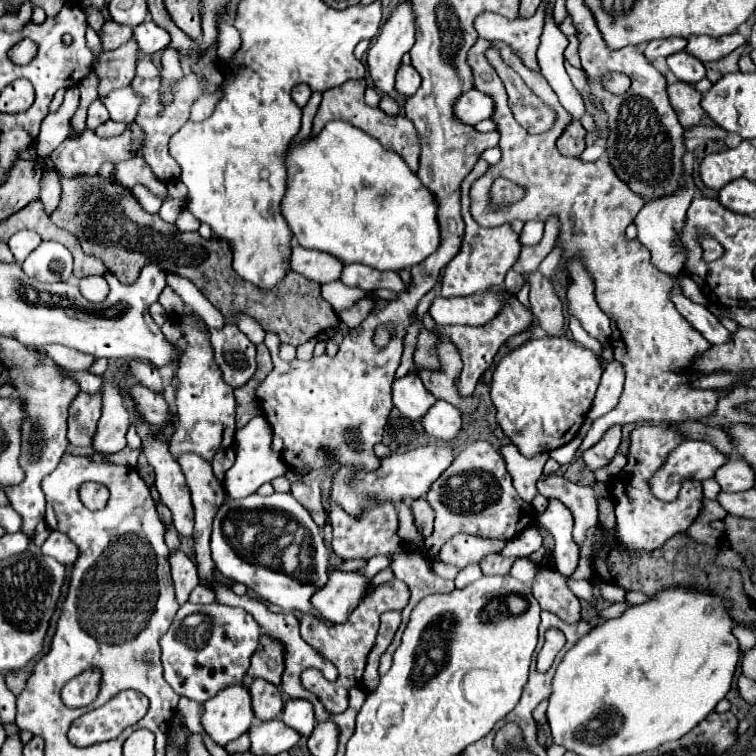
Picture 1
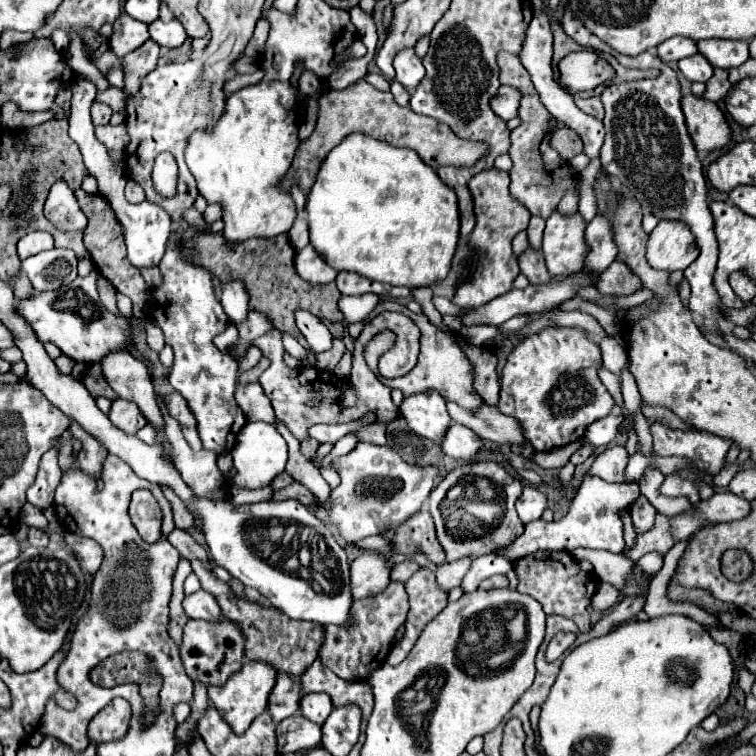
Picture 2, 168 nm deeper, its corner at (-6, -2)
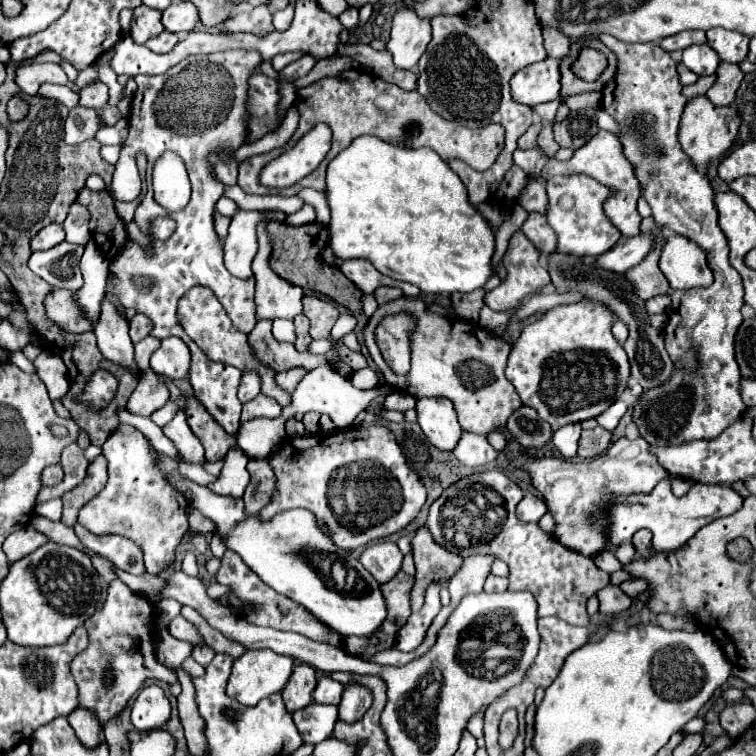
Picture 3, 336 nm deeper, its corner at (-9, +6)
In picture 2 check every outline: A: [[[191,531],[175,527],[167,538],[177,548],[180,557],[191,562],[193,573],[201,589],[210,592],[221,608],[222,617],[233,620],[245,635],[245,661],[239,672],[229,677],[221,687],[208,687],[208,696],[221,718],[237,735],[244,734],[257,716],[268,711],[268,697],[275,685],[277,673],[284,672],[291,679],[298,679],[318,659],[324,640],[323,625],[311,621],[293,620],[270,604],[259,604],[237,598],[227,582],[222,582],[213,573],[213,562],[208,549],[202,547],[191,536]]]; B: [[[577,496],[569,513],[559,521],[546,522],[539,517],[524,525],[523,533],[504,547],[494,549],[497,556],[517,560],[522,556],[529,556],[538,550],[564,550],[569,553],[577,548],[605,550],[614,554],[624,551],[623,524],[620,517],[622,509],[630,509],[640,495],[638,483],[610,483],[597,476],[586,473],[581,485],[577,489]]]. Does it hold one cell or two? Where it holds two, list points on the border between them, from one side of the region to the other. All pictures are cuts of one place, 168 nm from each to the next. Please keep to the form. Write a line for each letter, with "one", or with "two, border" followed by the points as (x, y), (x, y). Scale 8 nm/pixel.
A: two, border (245, 660), (264, 661), (278, 672)
B: one

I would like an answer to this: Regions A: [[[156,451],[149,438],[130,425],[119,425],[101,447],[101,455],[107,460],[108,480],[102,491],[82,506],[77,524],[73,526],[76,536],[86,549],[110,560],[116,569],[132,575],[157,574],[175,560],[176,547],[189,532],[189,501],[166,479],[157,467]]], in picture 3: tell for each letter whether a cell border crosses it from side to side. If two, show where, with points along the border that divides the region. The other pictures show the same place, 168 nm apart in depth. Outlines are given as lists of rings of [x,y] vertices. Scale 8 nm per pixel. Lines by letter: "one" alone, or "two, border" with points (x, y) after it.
A: two, border (77, 523), (93, 532), (124, 535), (131, 539), (141, 550), (146, 572)

